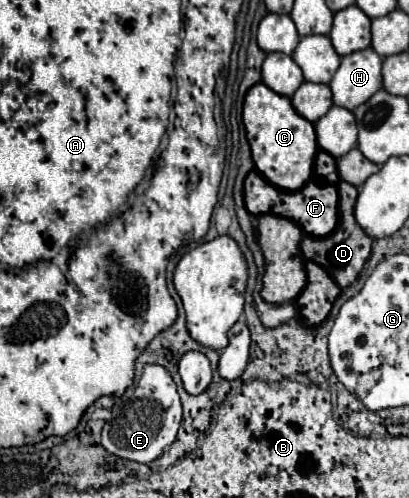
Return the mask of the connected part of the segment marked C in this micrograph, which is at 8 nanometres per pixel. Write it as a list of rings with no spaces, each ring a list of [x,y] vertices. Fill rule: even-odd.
[[[256,83],[244,97],[242,119],[246,127],[246,139],[252,149],[252,161],[258,173],[274,187],[296,191],[306,185],[312,175],[312,163],[316,157],[316,133],[314,125],[296,115],[288,97],[282,97],[268,89],[264,83]]]

